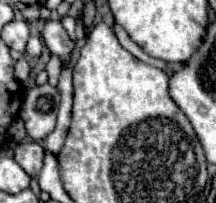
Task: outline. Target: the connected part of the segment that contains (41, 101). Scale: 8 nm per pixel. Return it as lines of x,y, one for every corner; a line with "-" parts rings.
45,83
27,91
19,117
25,121
27,135
35,141
45,139
57,121
59,107
59,91
57,87

